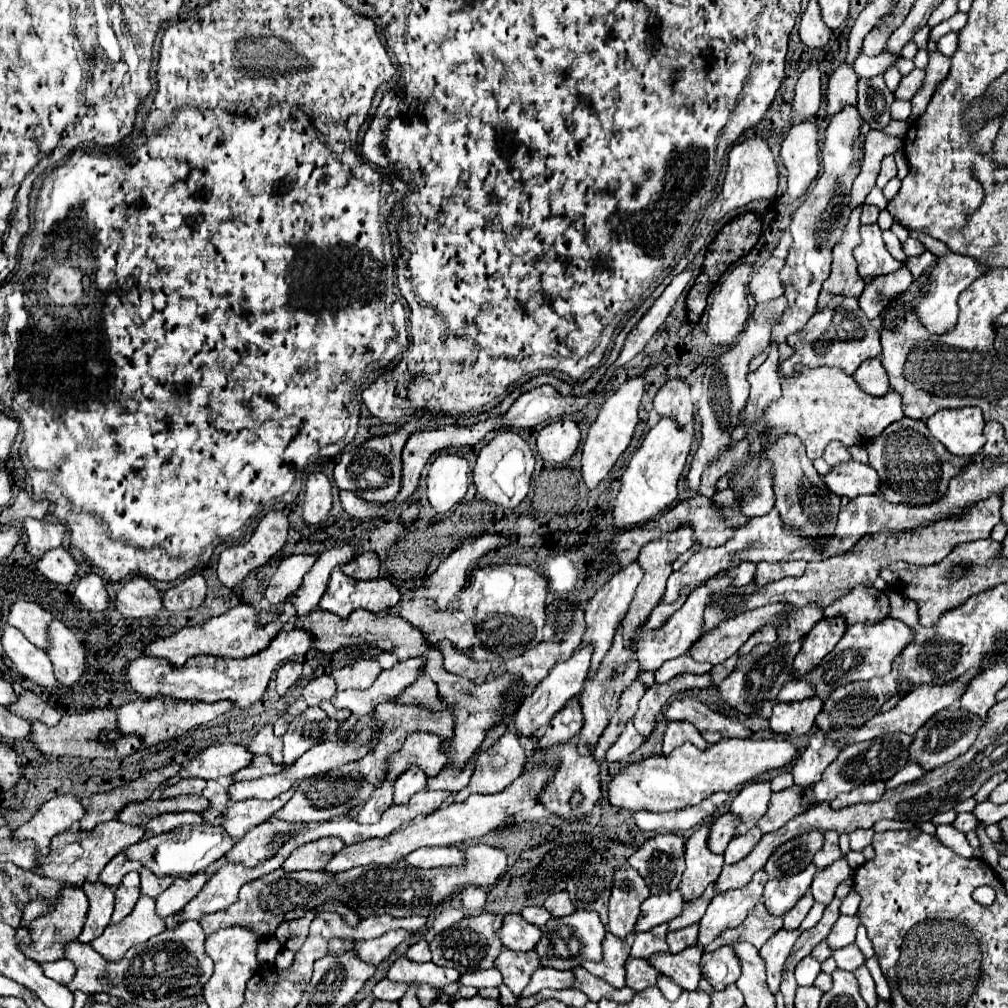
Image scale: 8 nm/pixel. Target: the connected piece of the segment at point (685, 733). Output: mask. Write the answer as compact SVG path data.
M669 722L667 724L667 730L665 730L665 736L663 736L663 754L669 754L673 748L681 746L683 742L691 742L695 744L697 748L707 748L707 742L705 738L701 736L701 732L689 724L689 722Z

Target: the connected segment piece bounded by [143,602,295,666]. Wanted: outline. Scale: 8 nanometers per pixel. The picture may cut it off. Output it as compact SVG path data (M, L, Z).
M283 602L279 618L275 618L267 626L259 626L257 624L257 610L247 604L239 604L237 608L231 608L225 614L211 618L201 626L185 626L183 630L171 634L169 638L159 638L159 640L147 644L143 654L165 658L173 666L183 666L189 658L201 656L201 654L209 654L209 656L217 656L217 658L245 658L249 654L255 654L257 650L263 650L279 634L283 624L289 622L291 618L295 618L293 606Z

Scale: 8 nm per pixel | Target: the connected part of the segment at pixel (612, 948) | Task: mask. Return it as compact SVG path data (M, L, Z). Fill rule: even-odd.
M607 934L603 940L603 960L601 962L583 962L583 968L593 976L607 980L615 988L625 986L625 960L629 958L631 944L627 940Z

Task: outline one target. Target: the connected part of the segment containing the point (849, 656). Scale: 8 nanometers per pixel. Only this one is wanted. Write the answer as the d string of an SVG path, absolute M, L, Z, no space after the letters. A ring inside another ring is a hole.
M885 618L881 622L857 622L847 628L841 642L829 654L813 670L803 674L799 680L813 684L817 696L825 698L837 686L843 686L847 682L869 680L873 676L889 674L893 658L903 650L903 646L907 646L909 638L913 638L913 632L909 630L909 626L893 618Z

